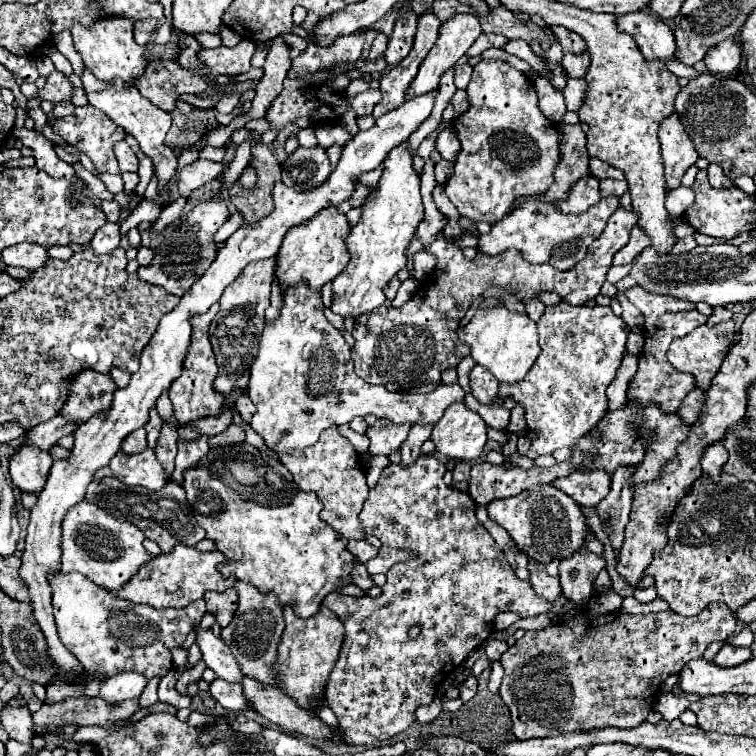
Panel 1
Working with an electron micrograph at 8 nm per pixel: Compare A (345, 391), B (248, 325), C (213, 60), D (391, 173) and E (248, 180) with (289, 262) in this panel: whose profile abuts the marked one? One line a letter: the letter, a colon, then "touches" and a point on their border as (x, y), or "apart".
A: touches (305, 286)
B: touches (275, 266)
C: apart
D: touches (348, 255)
E: apart

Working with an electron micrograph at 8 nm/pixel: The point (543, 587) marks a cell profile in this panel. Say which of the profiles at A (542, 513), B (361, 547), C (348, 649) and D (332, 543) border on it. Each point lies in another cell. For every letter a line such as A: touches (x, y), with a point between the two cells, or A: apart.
A: touches (537, 564)
B: apart
C: touches (536, 593)
D: apart

